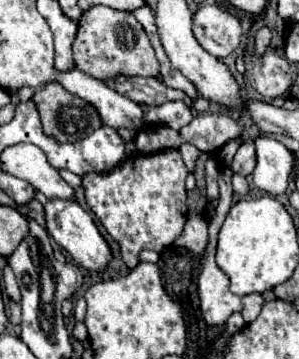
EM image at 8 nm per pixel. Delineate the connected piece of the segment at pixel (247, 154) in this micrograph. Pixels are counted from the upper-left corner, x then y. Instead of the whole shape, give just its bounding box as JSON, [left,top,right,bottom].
[231,143,257,175]

